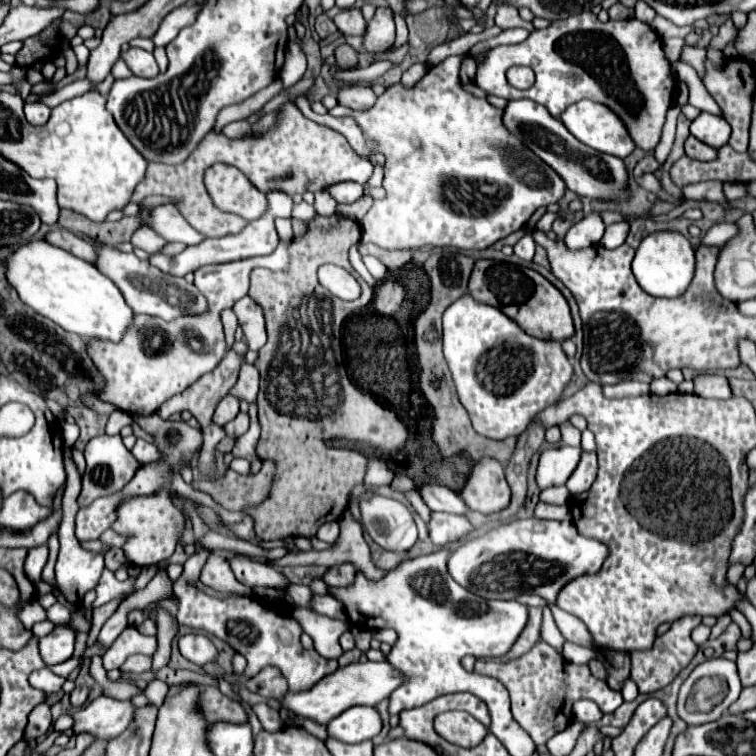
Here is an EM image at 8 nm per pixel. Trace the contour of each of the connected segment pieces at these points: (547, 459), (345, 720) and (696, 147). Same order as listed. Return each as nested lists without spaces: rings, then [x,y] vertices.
[[[557,447],[541,451],[535,477],[539,489],[543,491],[549,487],[563,485],[575,471],[579,459],[581,459],[581,449],[575,447]]]
[[[351,707],[329,721],[329,735],[345,743],[373,739],[381,731],[381,717],[375,707]]]
[[[693,135],[687,137],[685,141],[685,153],[691,157],[691,159],[697,159],[697,161],[711,161],[717,157],[717,151],[705,143],[701,143],[699,139],[695,139]]]

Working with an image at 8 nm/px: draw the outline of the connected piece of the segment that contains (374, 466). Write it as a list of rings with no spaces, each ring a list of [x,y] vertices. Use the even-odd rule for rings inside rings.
[[[367,459],[367,471],[365,471],[365,483],[367,485],[391,485],[395,473],[387,469],[383,459]]]

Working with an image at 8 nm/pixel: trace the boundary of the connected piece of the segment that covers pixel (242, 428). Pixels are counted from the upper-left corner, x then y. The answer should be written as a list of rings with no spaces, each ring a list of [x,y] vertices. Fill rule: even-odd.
[[[241,411],[237,417],[225,425],[225,432],[231,438],[238,438],[249,429],[249,413]]]

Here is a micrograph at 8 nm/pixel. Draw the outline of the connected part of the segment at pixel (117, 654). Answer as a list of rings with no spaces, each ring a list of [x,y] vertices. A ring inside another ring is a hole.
[[[129,625],[129,627],[113,641],[113,645],[107,649],[107,653],[103,655],[103,667],[105,667],[107,671],[119,669],[129,655],[143,654],[153,656],[155,647],[157,647],[156,636],[141,635],[141,633],[137,631],[137,627]]]

